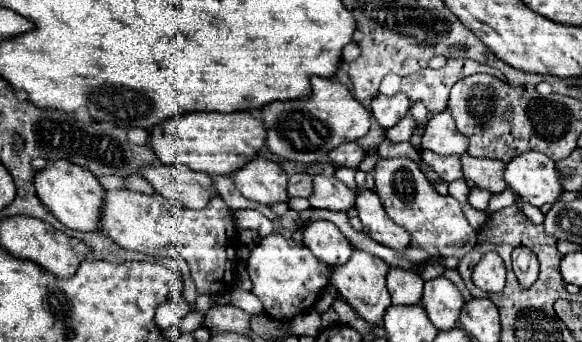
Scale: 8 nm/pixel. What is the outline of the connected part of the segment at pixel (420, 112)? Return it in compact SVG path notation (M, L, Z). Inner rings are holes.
M414 102L414 106L410 108L410 114L414 117L417 127L423 128L432 116L432 114L426 110L426 106L424 106L424 104L420 104L420 102Z

